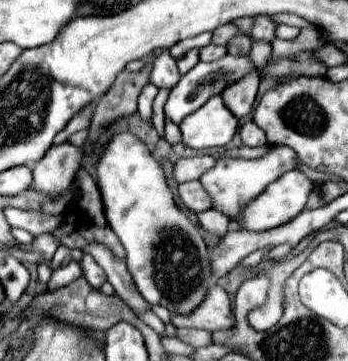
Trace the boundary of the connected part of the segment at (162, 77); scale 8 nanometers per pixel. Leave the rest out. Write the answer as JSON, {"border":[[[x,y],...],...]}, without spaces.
{"border":[[[159,50],[159,54],[155,54],[153,58],[153,68],[151,68],[151,84],[155,84],[157,88],[173,88],[179,82],[181,74],[177,70],[175,60],[171,58],[169,50]]]}

